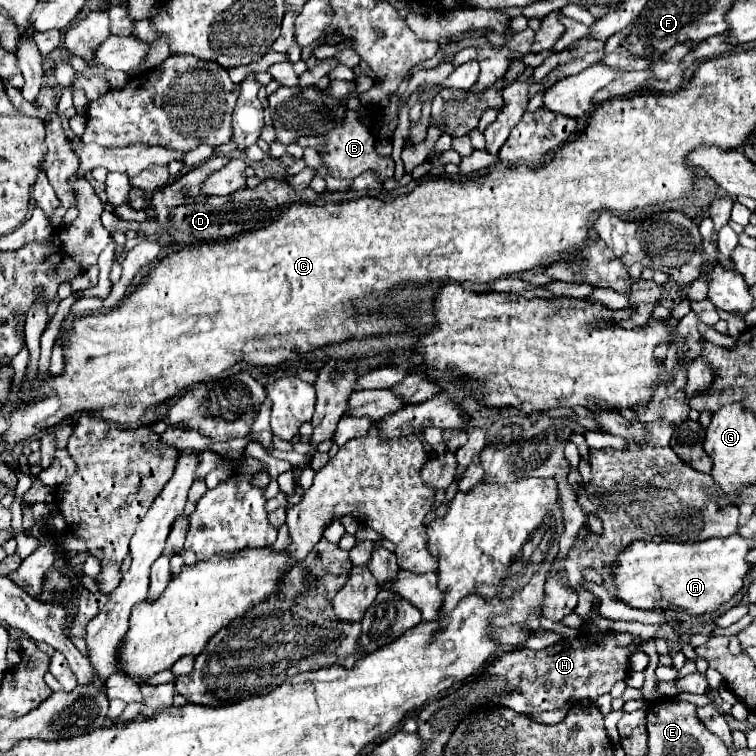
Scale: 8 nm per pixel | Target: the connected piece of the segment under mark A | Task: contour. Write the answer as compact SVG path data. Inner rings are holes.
M740 534L726 536L722 540L704 540L700 544L676 544L676 542L644 542L634 540L624 552L620 552L612 564L614 600L640 610L686 610L690 616L712 614L724 602L728 602L740 588L750 570L746 554L754 542Z

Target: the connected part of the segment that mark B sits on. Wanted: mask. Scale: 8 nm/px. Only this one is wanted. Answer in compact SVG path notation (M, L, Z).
M350 110L342 118L342 126L334 126L334 130L330 130L328 134L302 136L296 140L296 144L302 148L314 148L320 154L324 168L328 168L330 176L334 176L334 178L352 180L364 172L374 172L378 182L386 182L394 174L394 160L390 156L386 158L386 156L376 154L377 138L372 134L370 127L371 125L363 124L358 112Z

